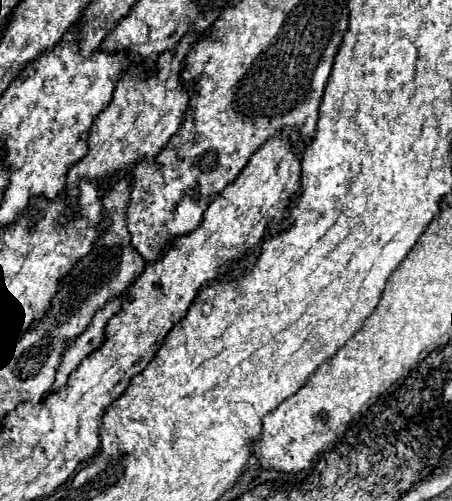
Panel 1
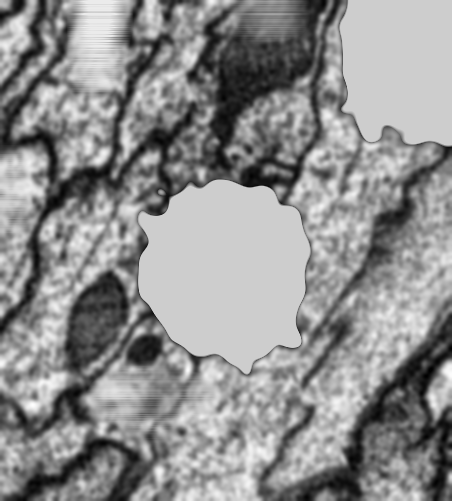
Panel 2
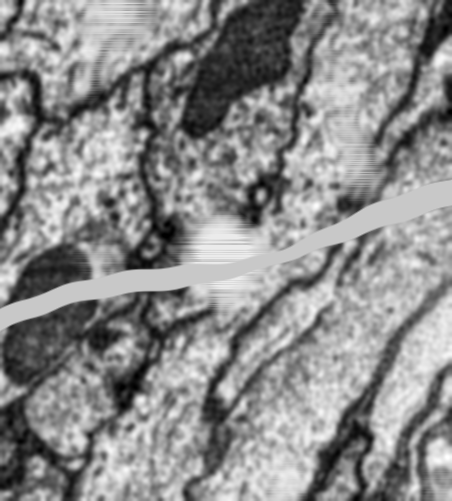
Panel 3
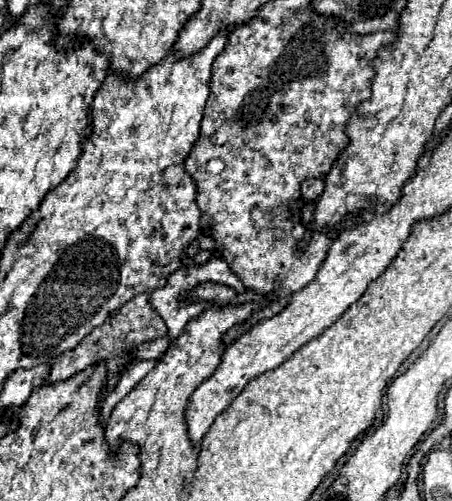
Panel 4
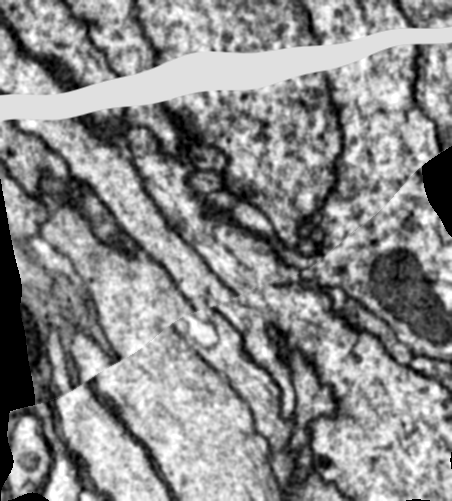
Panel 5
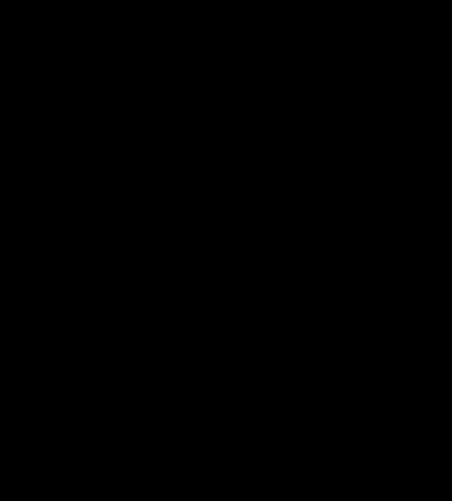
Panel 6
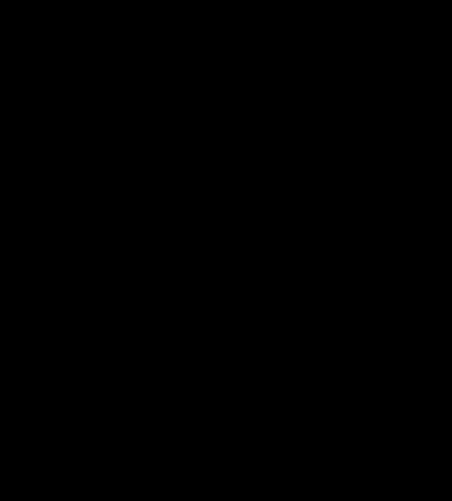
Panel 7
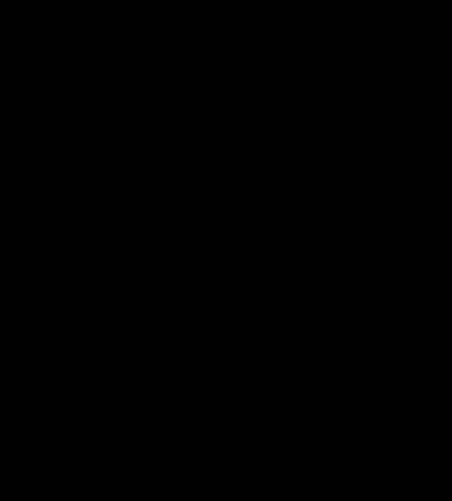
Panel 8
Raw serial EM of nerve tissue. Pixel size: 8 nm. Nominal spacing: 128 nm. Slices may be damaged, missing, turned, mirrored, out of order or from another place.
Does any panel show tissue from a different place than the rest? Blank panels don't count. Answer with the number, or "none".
none

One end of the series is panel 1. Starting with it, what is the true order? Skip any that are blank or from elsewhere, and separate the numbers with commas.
1, 2, 3, 4, 5

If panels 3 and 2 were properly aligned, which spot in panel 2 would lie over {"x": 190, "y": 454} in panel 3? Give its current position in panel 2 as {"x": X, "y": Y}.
{"x": 239, "y": 450}

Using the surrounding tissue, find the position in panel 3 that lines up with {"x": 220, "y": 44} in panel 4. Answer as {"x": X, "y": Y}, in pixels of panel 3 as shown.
{"x": 168, "y": 40}

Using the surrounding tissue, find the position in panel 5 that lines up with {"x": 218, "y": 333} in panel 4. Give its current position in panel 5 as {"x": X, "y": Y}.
{"x": 262, "y": 334}

